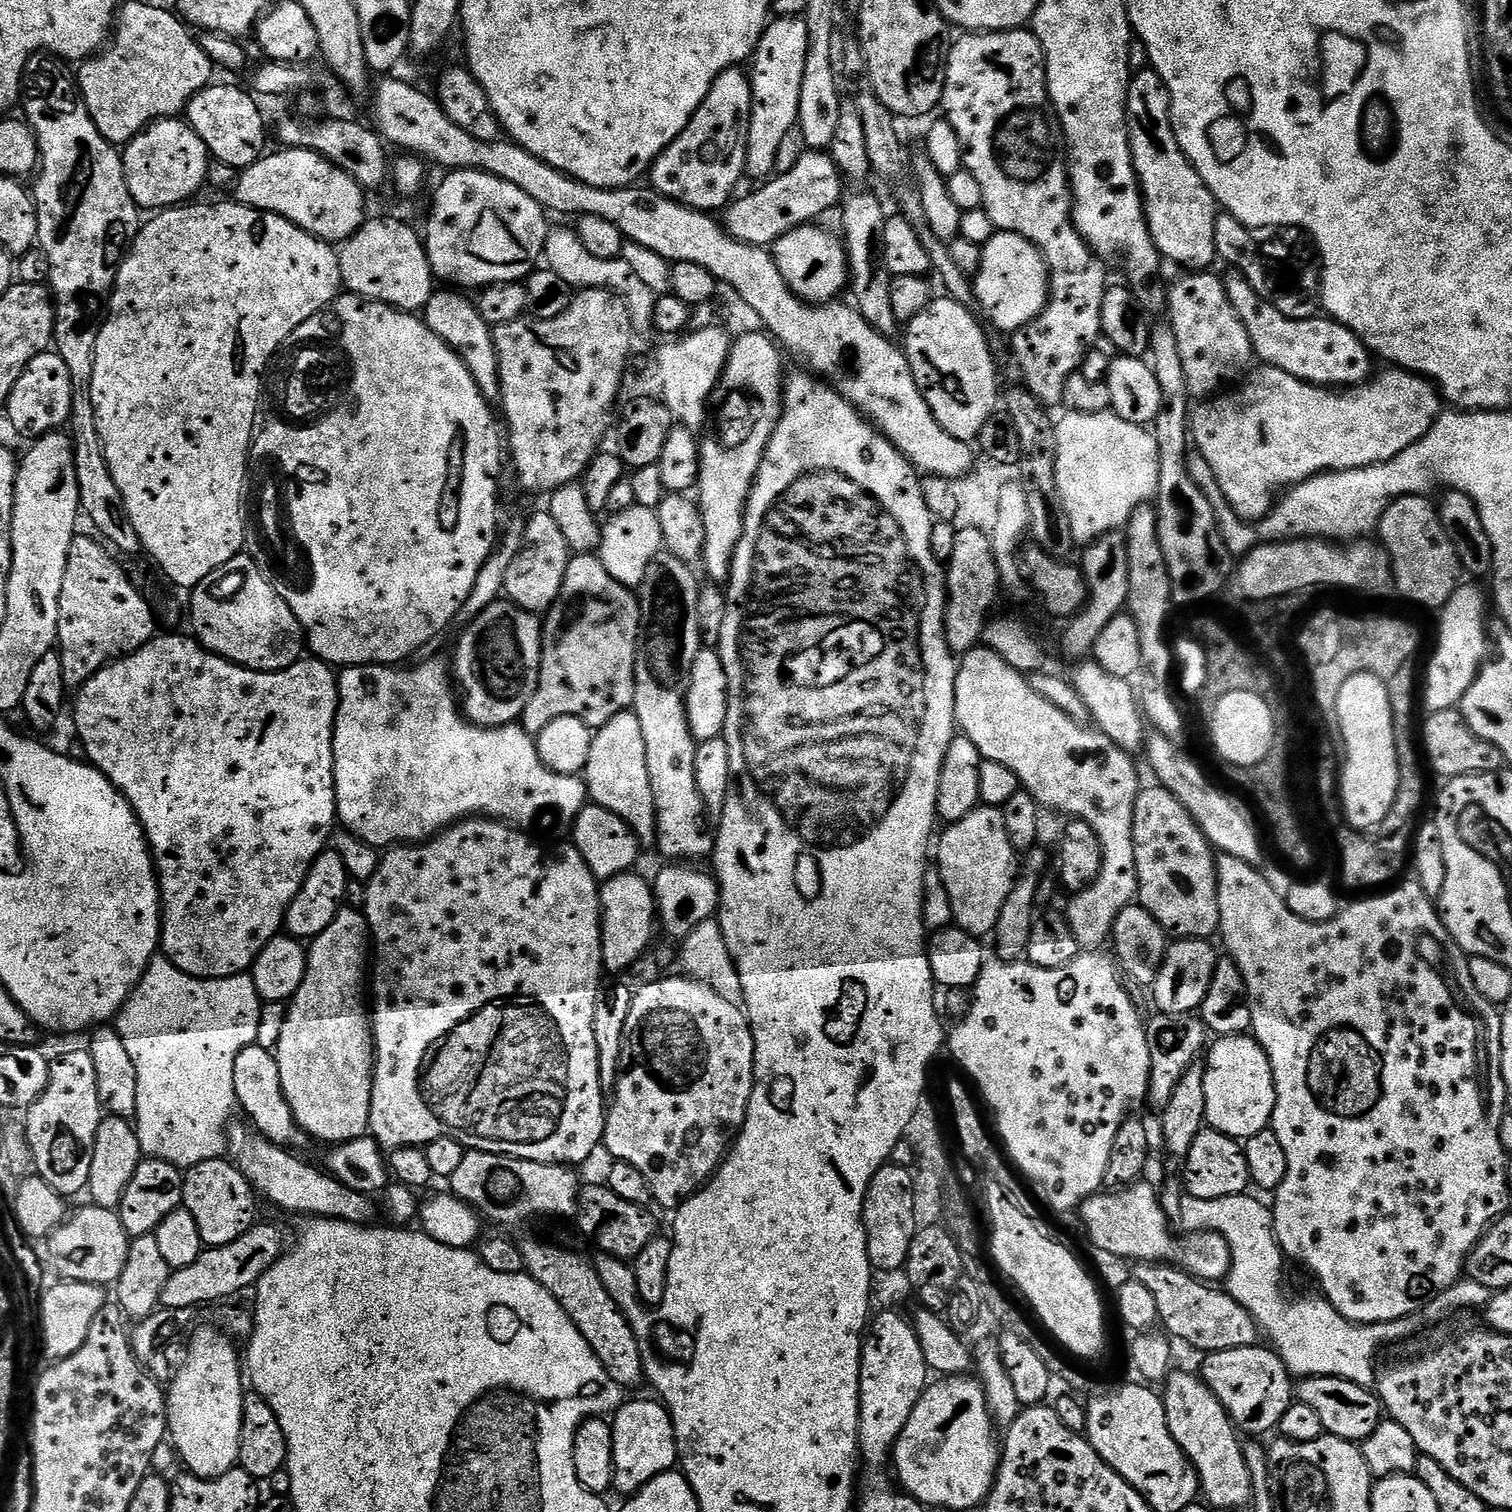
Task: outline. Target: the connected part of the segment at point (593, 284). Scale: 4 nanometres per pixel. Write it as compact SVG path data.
M571 227L556 228L549 231L548 237L544 239L544 255L547 267L562 278L574 290L583 290L585 288L604 288L607 292L613 292L614 295L623 300L626 310L630 314L633 333L649 331L652 328L652 315L654 314L654 302L656 296L638 278L637 272L624 259L617 258L607 260L606 258L594 258L586 246L576 237L575 231Z

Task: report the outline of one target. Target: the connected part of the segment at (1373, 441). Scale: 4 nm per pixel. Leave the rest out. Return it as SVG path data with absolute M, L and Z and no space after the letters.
M1267 366L1257 369L1239 386L1197 403L1190 412L1190 440L1195 451L1214 470L1228 505L1249 522L1263 520L1281 493L1293 484L1301 484L1320 472L1374 466L1402 454L1432 429L1442 411L1442 397L1431 379L1395 366L1381 376L1373 375L1367 382L1343 390L1318 388L1294 378L1294 374L1286 374L1286 370Z

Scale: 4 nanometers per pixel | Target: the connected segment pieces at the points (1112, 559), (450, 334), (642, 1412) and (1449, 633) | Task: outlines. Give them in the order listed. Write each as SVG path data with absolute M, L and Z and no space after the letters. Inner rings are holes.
M1123 531L1107 532L1083 549L1082 571L1088 587L1088 601L1067 621L1060 636L1060 648L1072 659L1080 662L1092 656L1092 647L1098 642L1098 634L1110 626L1114 617L1125 611L1130 594L1130 554L1128 537Z
M444 290L448 292L433 291L430 299L424 303L422 309L422 319L428 325L430 330L434 330L434 334L438 334L438 338L442 338L446 342L446 346L450 346L450 350L454 350L454 354L458 354L458 358L466 366L466 370L470 370L470 374L474 378L474 382L478 386L480 395L489 402L499 401L500 398L500 371L498 370L498 354L494 346L493 325L486 323L482 318L482 314L478 314L475 303L471 299L467 300L464 295L456 290Z
M659 1399L632 1400L620 1405L611 1417L614 1438L614 1478L615 1491L635 1494L645 1488L654 1477L677 1467L676 1435L672 1425L672 1415Z
M1467 582L1461 583L1457 587L1456 591L1452 593L1452 596L1449 600L1444 603L1444 607L1439 609L1438 616L1440 616L1440 637L1436 640L1436 653L1432 656L1432 661L1428 664L1428 681L1423 681L1422 684L1422 704L1428 707L1427 711L1429 713L1437 712L1438 710L1446 710L1447 708L1456 708L1459 705L1460 700L1466 694L1466 690L1470 690L1470 686L1475 682L1476 675L1480 672L1480 667L1484 665L1484 661L1490 652L1490 632L1486 627L1486 620L1484 624L1484 596L1486 600L1486 592L1480 588L1475 588L1472 584L1467 584Z

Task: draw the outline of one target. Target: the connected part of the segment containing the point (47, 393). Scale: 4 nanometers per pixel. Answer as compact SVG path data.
M49 350L38 354L30 366L18 378L14 390L8 399L6 415L16 432L27 438L39 438L47 432L63 429L72 413L72 387L70 386L70 370L66 362L55 352Z

